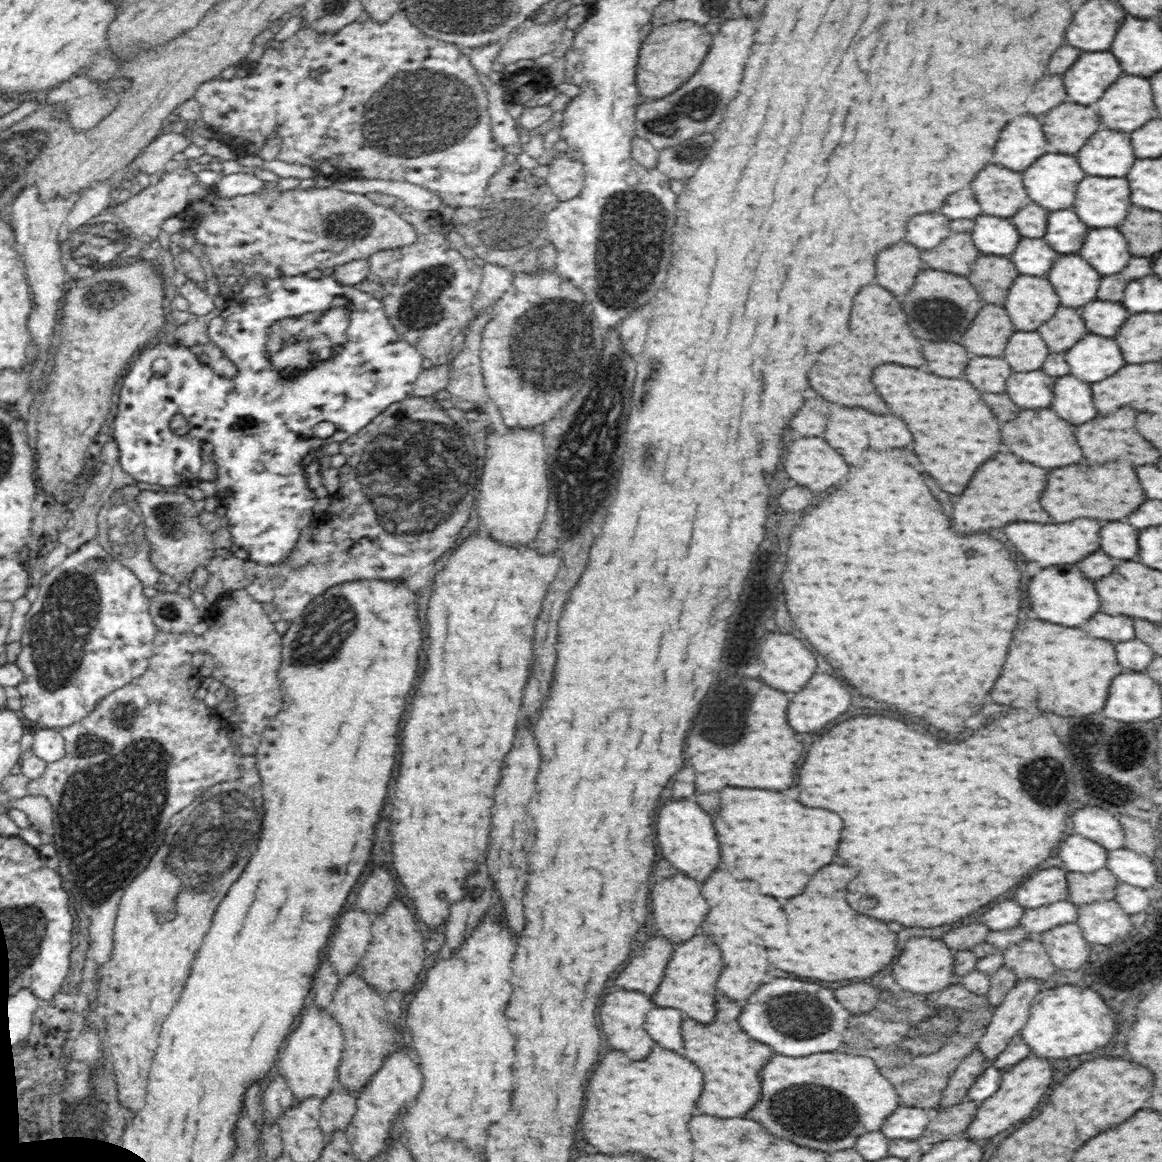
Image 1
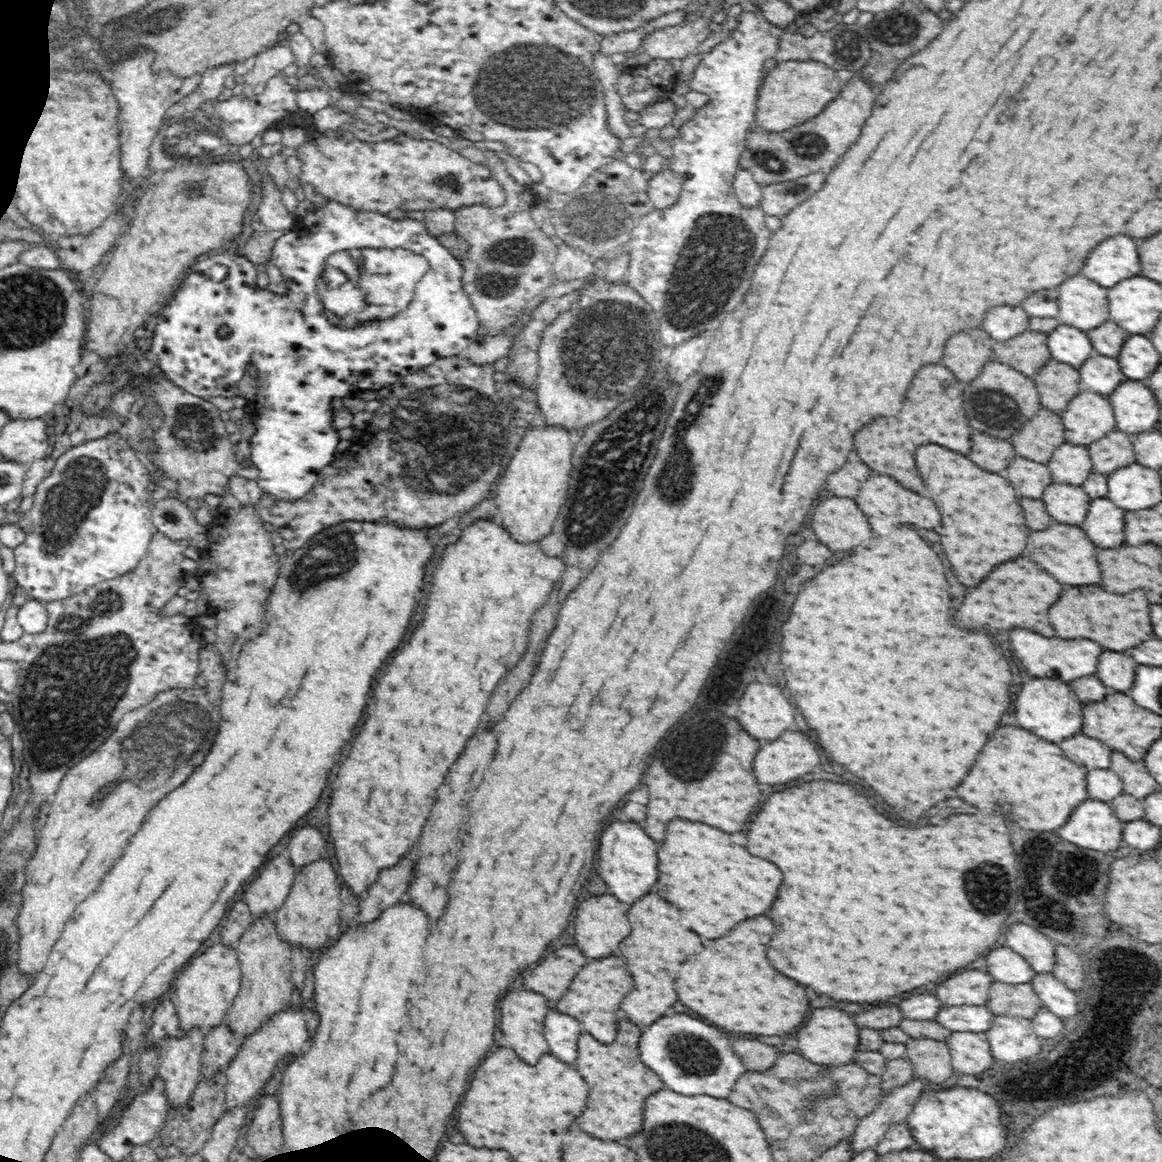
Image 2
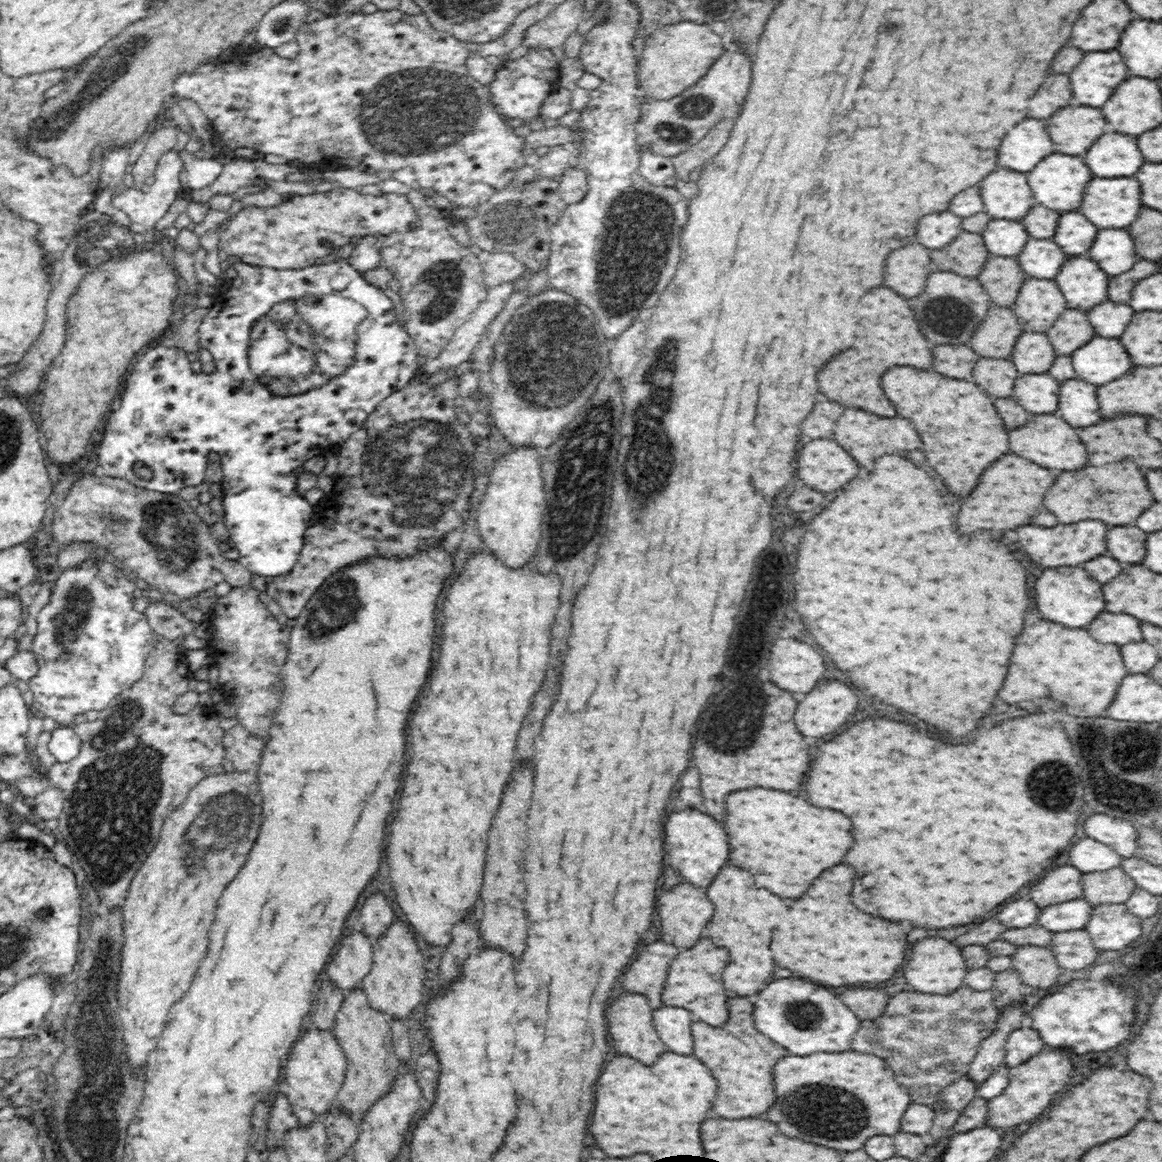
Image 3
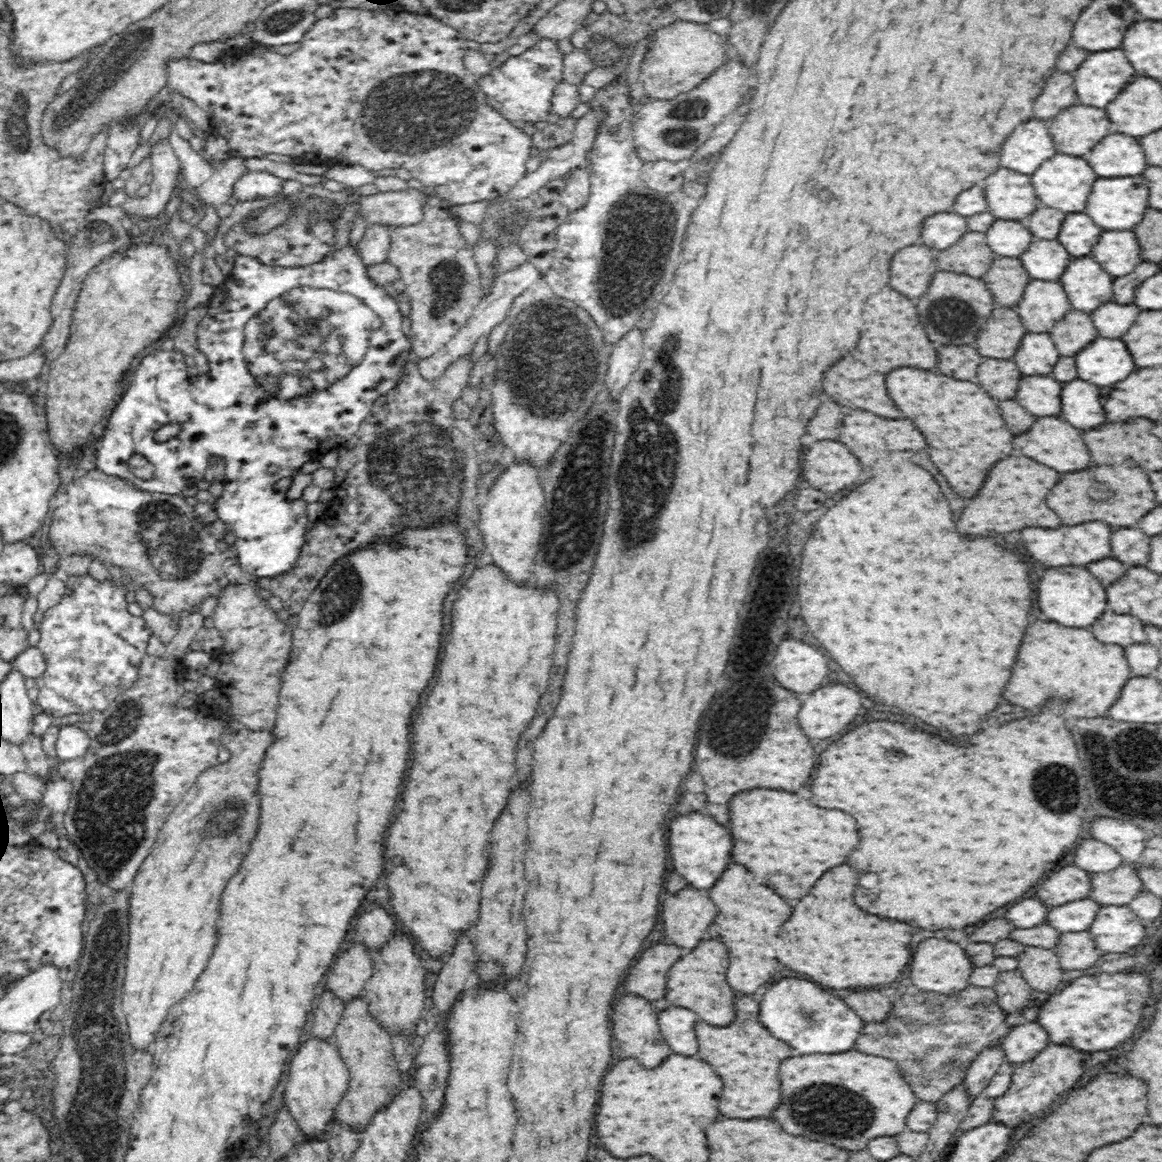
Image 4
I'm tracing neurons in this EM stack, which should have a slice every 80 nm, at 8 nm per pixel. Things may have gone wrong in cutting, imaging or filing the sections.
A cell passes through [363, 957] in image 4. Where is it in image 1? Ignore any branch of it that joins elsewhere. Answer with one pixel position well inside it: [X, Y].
[353, 935]

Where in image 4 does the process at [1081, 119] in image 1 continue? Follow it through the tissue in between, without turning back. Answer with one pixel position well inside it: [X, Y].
[1078, 130]

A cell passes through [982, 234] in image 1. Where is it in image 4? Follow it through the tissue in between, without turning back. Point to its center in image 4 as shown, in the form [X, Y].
[1007, 239]

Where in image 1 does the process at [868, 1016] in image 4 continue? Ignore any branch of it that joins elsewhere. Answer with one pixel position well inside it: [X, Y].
[860, 999]

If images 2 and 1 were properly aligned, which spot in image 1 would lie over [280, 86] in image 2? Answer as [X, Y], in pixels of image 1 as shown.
[172, 171]

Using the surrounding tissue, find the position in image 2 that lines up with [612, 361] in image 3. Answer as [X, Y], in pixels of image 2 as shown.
[663, 374]

